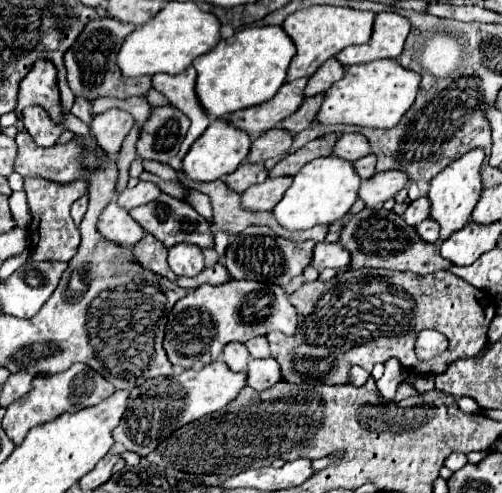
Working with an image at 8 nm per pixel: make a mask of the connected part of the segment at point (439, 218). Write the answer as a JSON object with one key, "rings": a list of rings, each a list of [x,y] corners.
{"rings":[[[475,148],[475,150],[467,152],[465,156],[461,156],[459,160],[455,160],[453,164],[449,164],[437,178],[431,180],[431,188],[429,188],[429,194],[427,194],[427,198],[431,202],[429,216],[441,228],[439,230],[439,240],[449,238],[453,232],[461,230],[467,224],[467,220],[469,220],[469,216],[471,216],[479,196],[481,196],[481,190],[483,190],[481,176],[479,176],[479,168],[481,168],[483,158],[485,158],[483,150]]]}

